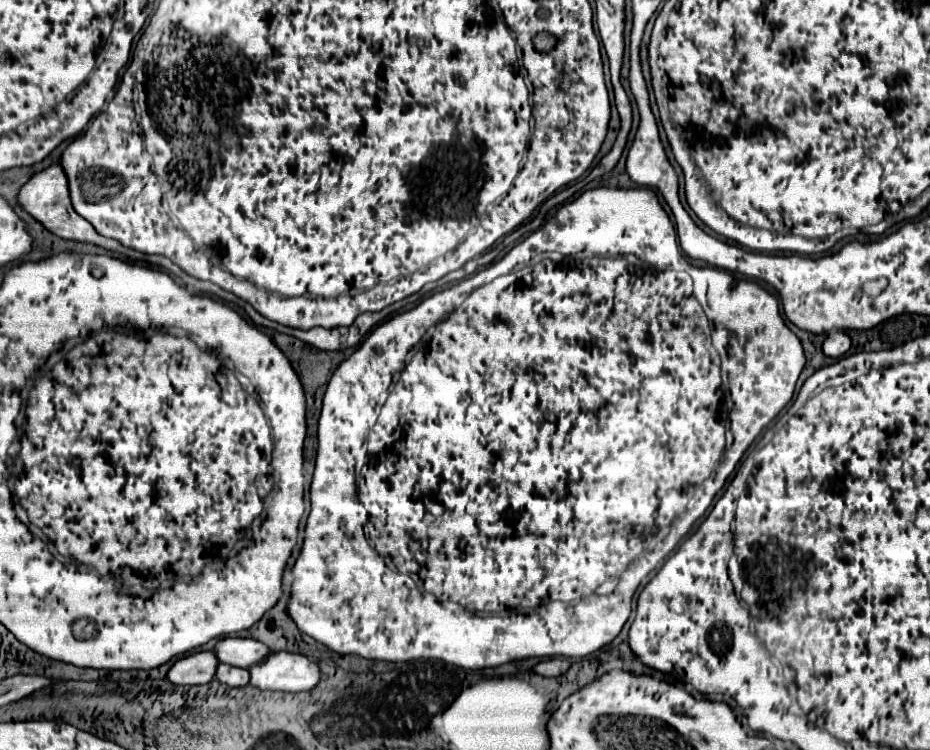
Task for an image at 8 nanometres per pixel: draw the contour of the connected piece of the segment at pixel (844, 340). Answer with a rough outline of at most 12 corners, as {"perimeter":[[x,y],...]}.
{"perimeter":[[844,331],[828,333],[824,353],[842,357],[850,349],[850,337]]}

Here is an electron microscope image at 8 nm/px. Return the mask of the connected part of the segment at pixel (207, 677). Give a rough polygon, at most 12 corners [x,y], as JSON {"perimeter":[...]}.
{"perimeter":[[212,651],[180,657],[166,679],[174,685],[204,685],[214,679]]}

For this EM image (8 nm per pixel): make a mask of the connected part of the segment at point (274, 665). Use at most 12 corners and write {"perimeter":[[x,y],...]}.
{"perimeter":[[270,653],[248,671],[254,687],[310,691],[320,681],[314,661]]}

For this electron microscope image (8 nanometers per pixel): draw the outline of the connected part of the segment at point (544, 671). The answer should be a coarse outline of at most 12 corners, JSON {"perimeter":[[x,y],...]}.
{"perimeter":[[546,659],[534,665],[534,673],[544,677],[562,675],[566,659]]}

